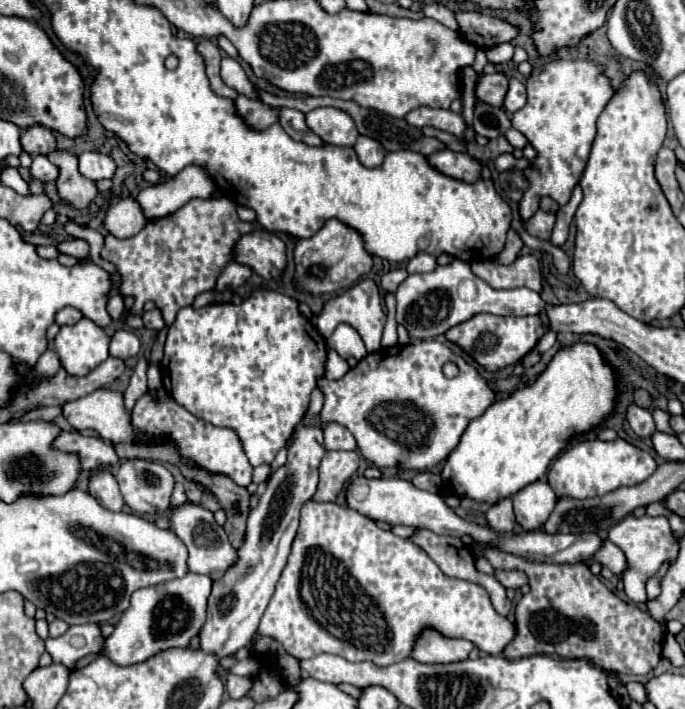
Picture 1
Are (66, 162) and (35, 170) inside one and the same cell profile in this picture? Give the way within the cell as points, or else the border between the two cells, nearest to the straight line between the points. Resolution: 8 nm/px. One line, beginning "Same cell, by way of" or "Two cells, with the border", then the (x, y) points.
Two cells, with the border (48, 156), (48, 159), (58, 168), (58, 178), (55, 181)

